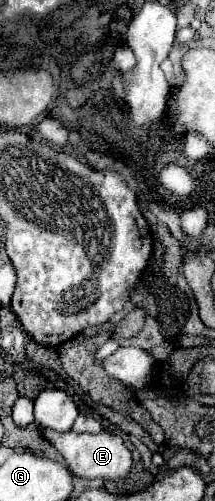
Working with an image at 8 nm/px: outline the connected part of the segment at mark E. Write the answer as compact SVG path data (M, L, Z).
M43 428L41 434L47 442L51 442L59 450L59 454L67 460L67 466L75 476L119 480L119 478L125 478L131 470L131 462L133 462L131 452L127 450L127 446L123 444L123 438L119 434L111 434L107 430L101 430L99 434L89 434L89 432L77 434L73 430L53 432L53 430L47 430L47 428Z

